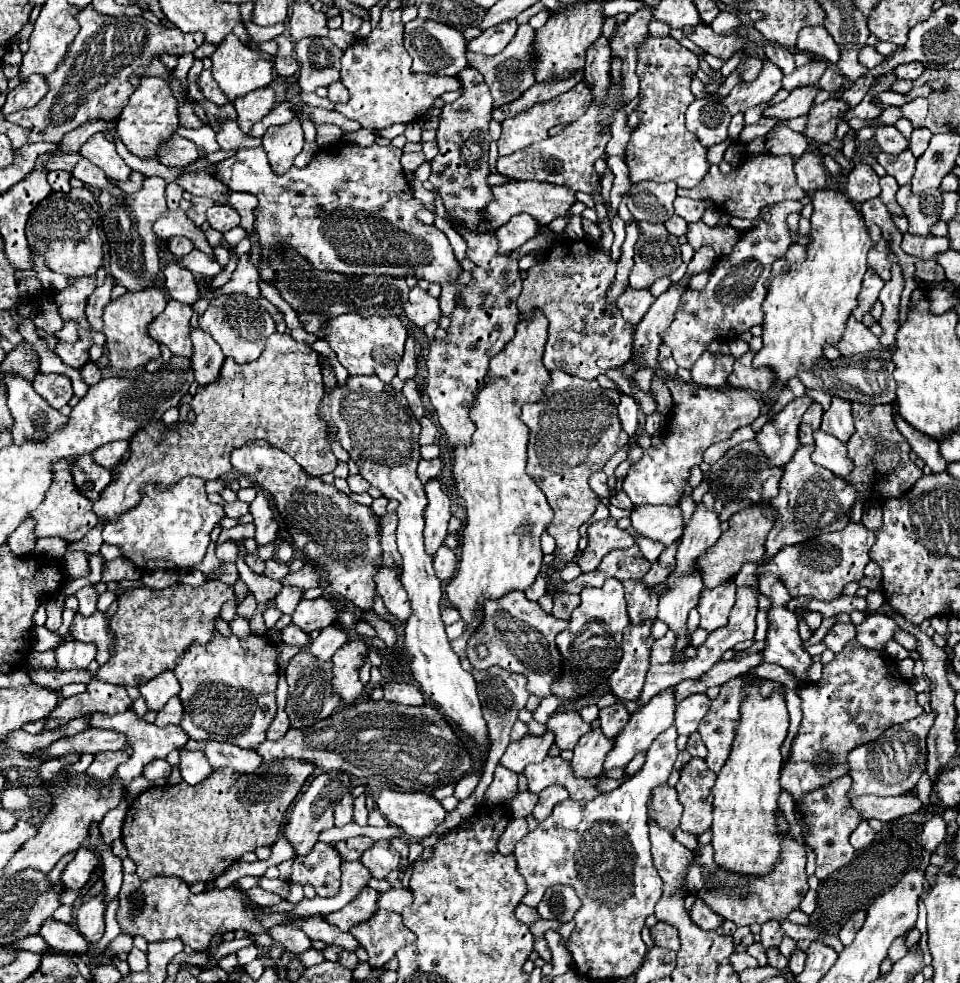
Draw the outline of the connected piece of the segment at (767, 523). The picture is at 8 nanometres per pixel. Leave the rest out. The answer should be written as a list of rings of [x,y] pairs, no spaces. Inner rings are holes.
[[[753,505],[745,511],[735,513],[729,519],[729,529],[725,533],[721,533],[719,541],[713,545],[713,549],[709,549],[709,553],[705,553],[705,557],[701,557],[701,561],[697,561],[697,571],[703,575],[703,585],[705,589],[713,589],[717,585],[721,585],[723,581],[727,581],[733,573],[737,573],[743,565],[743,561],[755,561],[755,563],[763,563],[763,555],[765,555],[765,537],[769,535],[771,527],[775,523],[775,509],[771,505]]]

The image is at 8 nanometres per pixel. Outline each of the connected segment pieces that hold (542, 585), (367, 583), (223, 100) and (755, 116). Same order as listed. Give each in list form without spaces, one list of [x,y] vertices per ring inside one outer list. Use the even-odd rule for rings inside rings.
[[[538,575],[535,582],[524,592],[525,596],[531,601],[538,601],[548,590],[545,578]]]
[[[253,441],[235,449],[231,463],[241,475],[251,477],[263,491],[275,497],[295,547],[303,559],[319,563],[325,569],[331,589],[357,607],[371,609],[375,597],[373,577],[383,565],[379,553],[379,521],[373,517],[371,507],[357,505],[335,485],[325,485],[321,479],[311,477],[293,457],[285,457],[283,451],[265,441]]]
[[[209,69],[201,71],[201,75],[197,77],[197,85],[199,85],[203,97],[209,99],[209,101],[213,101],[217,107],[223,107],[223,105],[229,103],[229,99],[221,93],[221,89],[217,89],[217,83],[213,81],[213,75],[209,73]]]
[[[762,103],[758,106],[748,109],[744,113],[744,125],[751,125],[756,123],[761,118],[762,113],[767,106],[767,103]]]

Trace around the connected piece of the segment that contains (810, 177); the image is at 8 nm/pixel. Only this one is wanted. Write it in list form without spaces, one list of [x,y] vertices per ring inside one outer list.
[[[807,151],[795,161],[795,175],[799,187],[809,195],[827,185],[827,173],[821,165],[821,155],[817,151]]]

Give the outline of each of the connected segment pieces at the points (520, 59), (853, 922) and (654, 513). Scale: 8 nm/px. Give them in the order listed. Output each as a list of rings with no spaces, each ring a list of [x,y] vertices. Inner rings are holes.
[[[521,25],[515,39],[505,47],[503,53],[499,53],[495,57],[467,51],[467,65],[477,69],[483,75],[483,79],[489,85],[489,91],[493,95],[493,107],[503,107],[503,105],[515,101],[517,97],[521,97],[521,93],[525,93],[529,87],[533,87],[537,83],[533,77],[533,33],[535,33],[535,29],[531,25]]]
[[[861,911],[861,913],[854,913],[849,921],[839,931],[839,939],[843,945],[849,945],[853,941],[855,934],[861,929],[865,923],[866,915]]]
[[[639,505],[631,513],[631,527],[639,535],[671,545],[683,533],[681,509],[669,505]]]

